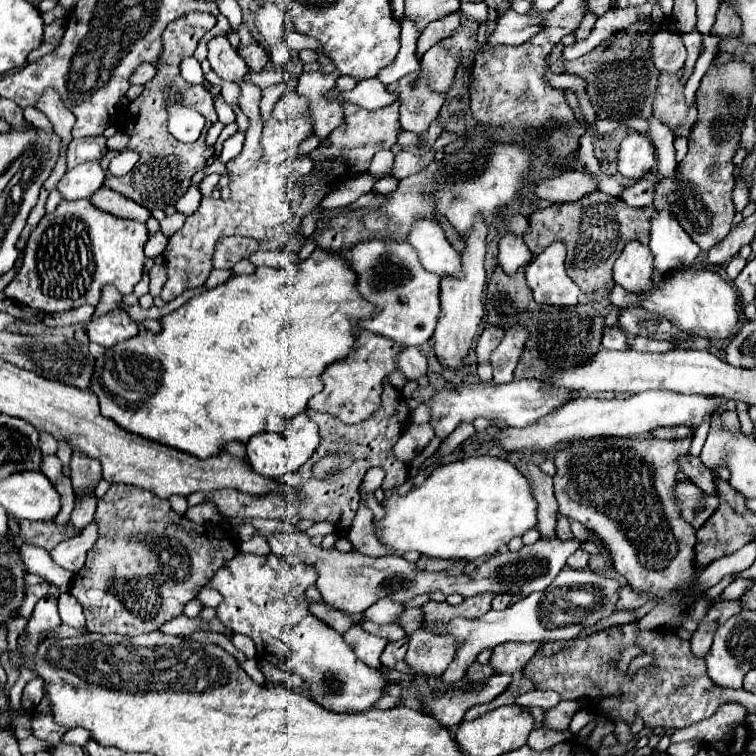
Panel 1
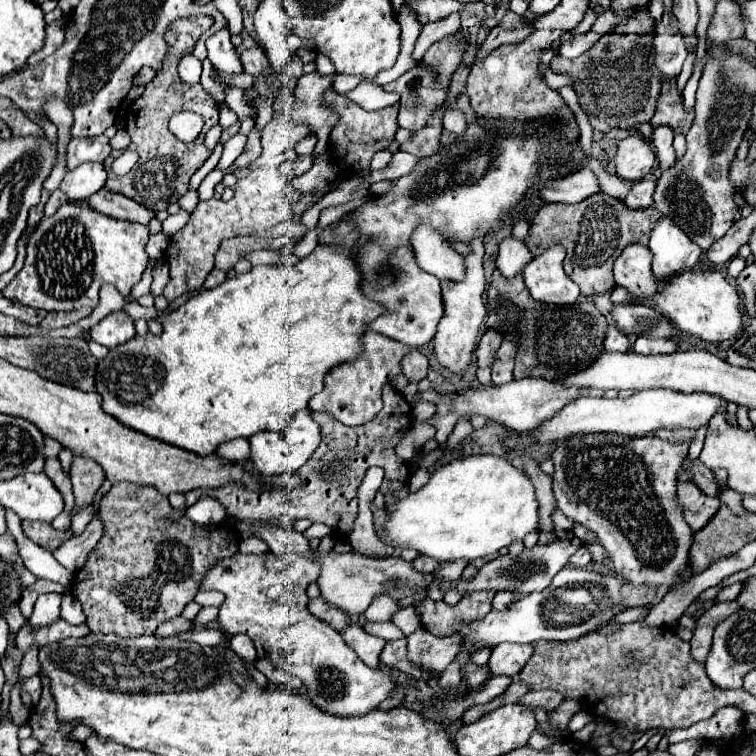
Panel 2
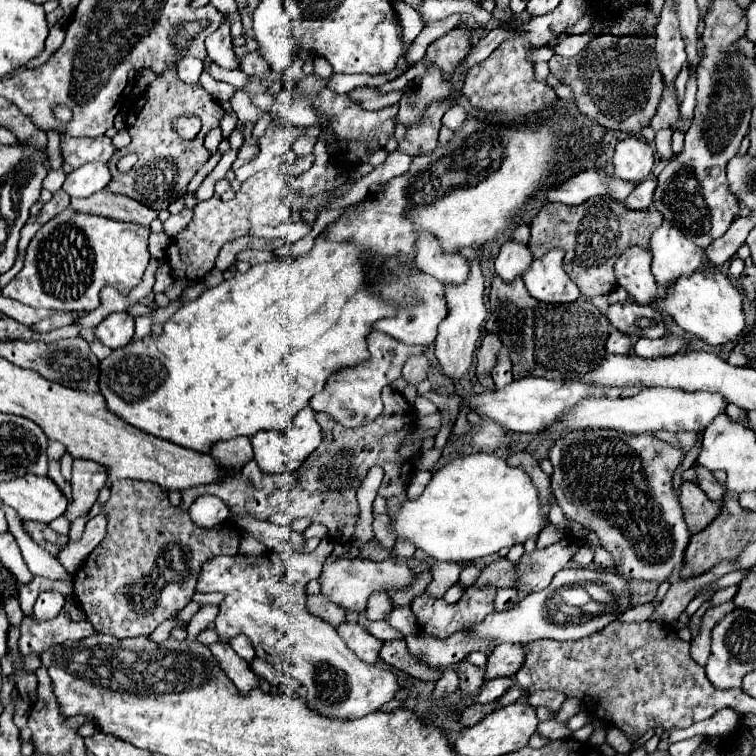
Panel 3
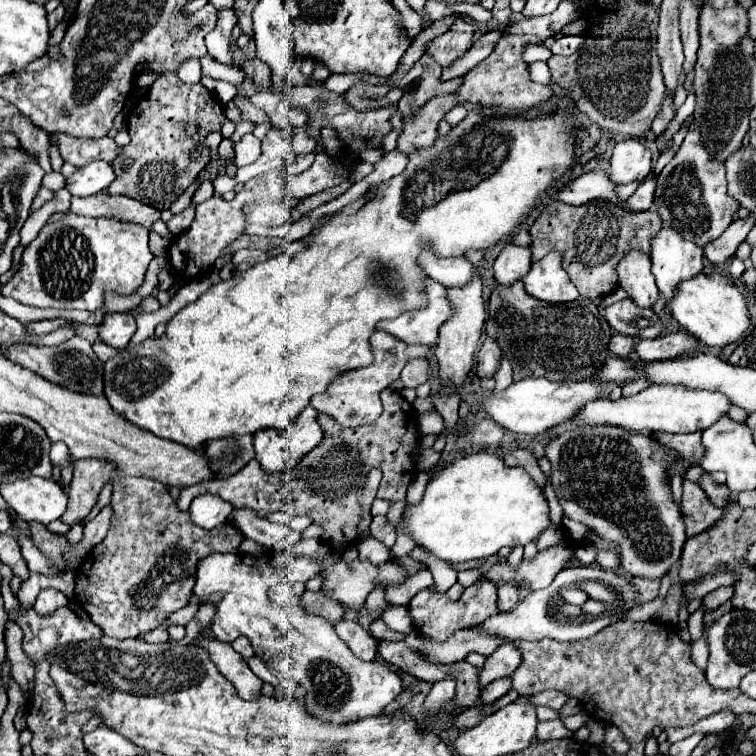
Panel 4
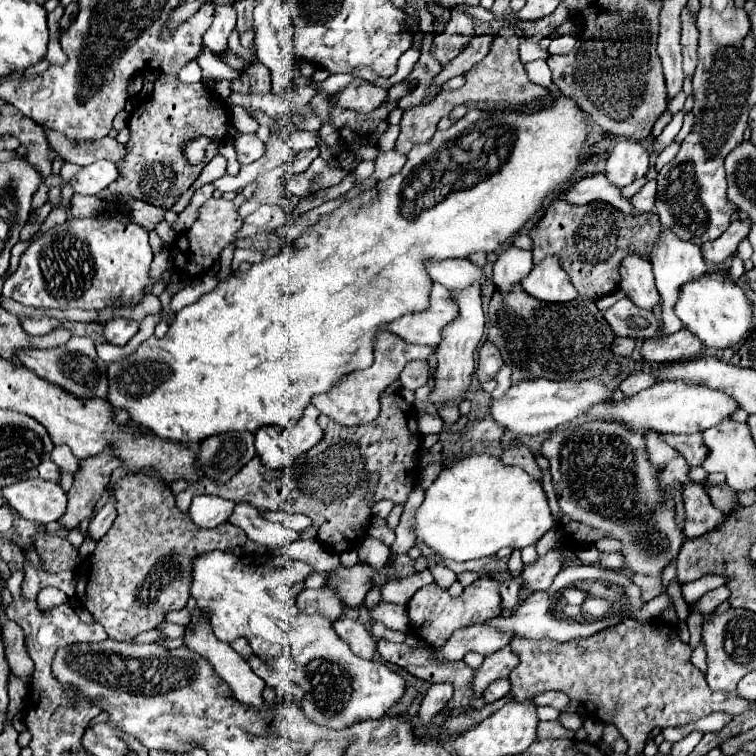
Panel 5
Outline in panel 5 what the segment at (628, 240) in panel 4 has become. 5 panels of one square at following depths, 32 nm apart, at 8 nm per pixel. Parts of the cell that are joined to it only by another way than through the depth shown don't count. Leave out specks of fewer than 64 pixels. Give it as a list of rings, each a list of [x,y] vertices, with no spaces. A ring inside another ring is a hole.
[[[554,200],[542,220],[530,230],[530,238],[534,240],[534,262],[542,262],[542,258],[550,254],[558,256],[560,266],[572,278],[574,288],[592,300],[616,292],[620,282],[618,266],[622,260],[628,254],[642,254],[642,258],[650,258],[660,236],[660,220],[652,212],[624,216],[606,202],[576,206],[564,200]]]

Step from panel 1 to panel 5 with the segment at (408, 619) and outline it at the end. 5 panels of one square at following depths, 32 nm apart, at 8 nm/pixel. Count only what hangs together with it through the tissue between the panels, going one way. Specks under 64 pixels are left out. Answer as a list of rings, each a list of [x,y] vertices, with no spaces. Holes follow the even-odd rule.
[[[380,602],[378,606],[368,608],[370,618],[374,622],[382,622],[392,630],[402,630],[408,632],[408,614],[404,606],[396,606],[396,604],[388,604],[388,602]]]

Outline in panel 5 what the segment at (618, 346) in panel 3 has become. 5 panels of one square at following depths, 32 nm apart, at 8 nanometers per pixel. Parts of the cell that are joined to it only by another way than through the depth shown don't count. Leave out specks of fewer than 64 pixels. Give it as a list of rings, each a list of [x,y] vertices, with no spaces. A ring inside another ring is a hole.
[[[616,338],[614,342],[614,352],[620,356],[630,356],[636,348],[636,340],[634,338]]]

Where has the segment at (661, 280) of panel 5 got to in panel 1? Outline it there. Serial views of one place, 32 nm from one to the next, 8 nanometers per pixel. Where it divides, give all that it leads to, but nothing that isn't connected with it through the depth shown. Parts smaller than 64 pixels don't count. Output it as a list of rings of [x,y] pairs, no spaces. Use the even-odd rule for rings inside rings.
[[[658,210],[652,218],[650,250],[654,254],[654,270],[660,276],[692,266],[700,254],[700,246],[686,236],[668,210]]]

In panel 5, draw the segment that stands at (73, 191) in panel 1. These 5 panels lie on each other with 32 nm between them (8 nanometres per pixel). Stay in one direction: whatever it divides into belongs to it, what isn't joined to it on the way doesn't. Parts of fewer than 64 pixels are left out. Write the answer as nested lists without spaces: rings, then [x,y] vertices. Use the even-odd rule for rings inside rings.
[[[98,160],[86,168],[82,168],[74,178],[72,178],[72,186],[76,194],[98,194],[102,190],[106,190],[114,180],[118,178],[118,168],[114,162],[106,162],[106,160]]]

